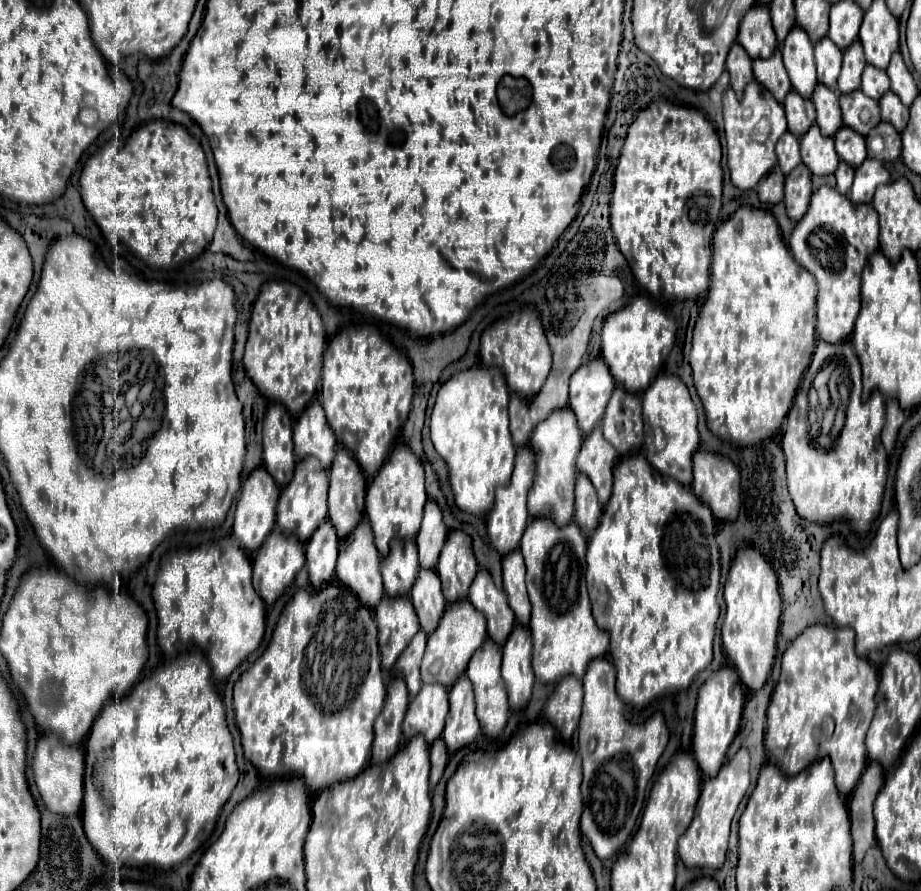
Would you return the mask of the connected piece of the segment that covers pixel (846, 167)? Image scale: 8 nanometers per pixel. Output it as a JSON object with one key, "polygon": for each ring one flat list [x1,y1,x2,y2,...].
{"polygon":[[840,162,838,170,834,174,836,174,836,180,838,180,838,192,848,194,848,190,852,188,852,180,854,180,854,168,846,162]]}

